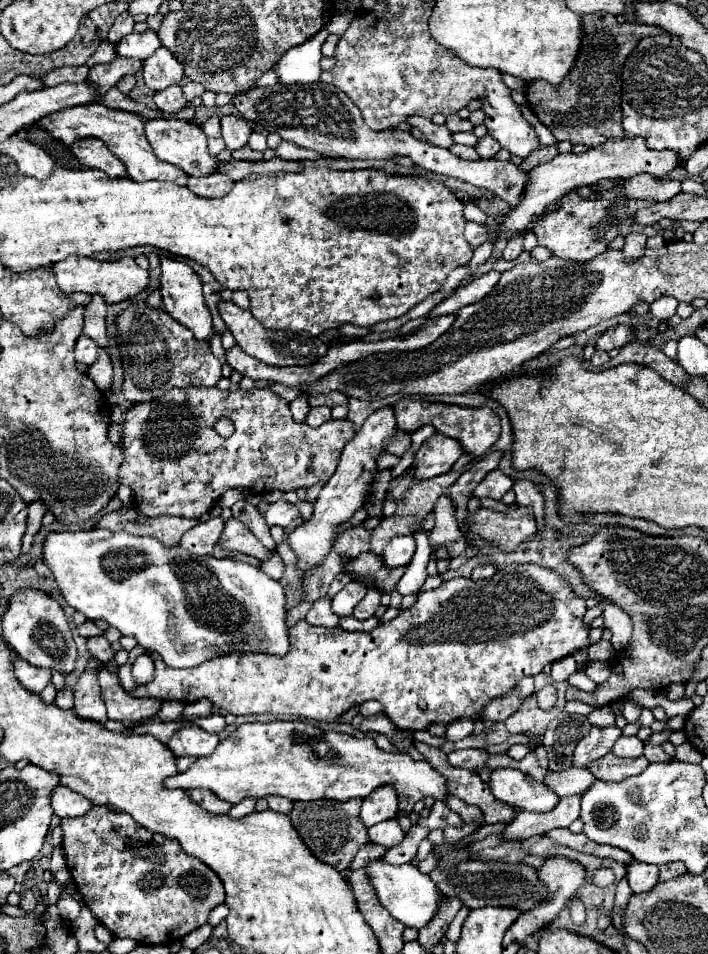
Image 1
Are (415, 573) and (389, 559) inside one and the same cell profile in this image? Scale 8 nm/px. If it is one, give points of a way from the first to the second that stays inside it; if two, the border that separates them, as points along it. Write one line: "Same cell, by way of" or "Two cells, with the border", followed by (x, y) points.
Two cells, with the border (405, 567), (412, 561), (412, 558), (414, 557), (416, 551), (416, 543), (414, 537), (411, 535)

